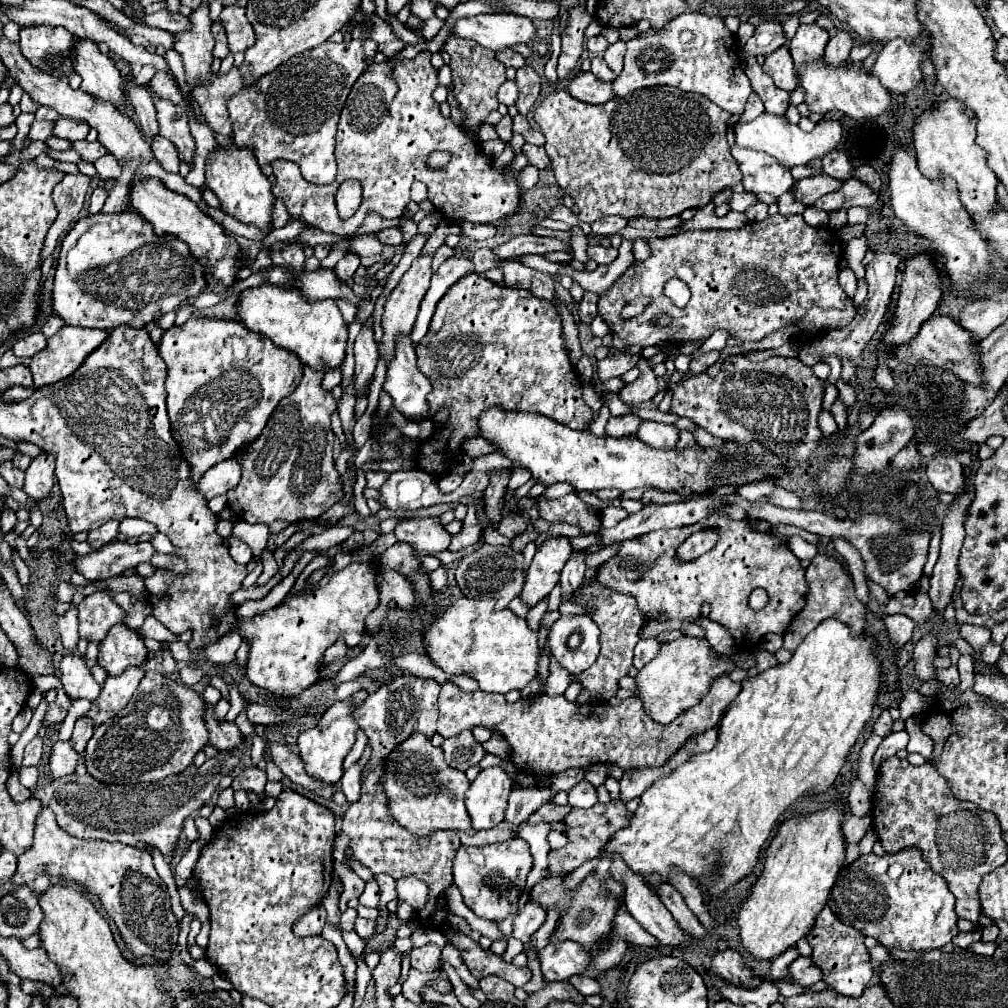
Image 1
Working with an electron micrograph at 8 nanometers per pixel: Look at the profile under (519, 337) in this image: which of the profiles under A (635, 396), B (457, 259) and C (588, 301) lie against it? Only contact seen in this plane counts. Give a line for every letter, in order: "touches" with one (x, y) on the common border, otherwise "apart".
A: apart
B: touches (436, 305)
C: apart

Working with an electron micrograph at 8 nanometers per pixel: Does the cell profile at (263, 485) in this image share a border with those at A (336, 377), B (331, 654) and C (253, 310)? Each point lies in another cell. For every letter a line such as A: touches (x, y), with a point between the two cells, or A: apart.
A: touches (322, 385)
B: apart
C: touches (314, 369)

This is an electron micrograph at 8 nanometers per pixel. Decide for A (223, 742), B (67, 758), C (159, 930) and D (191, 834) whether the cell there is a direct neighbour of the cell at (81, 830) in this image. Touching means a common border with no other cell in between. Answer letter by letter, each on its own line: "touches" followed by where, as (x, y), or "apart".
A: touches (231, 751)
B: touches (64, 775)
C: touches (83, 838)
D: touches (182, 823)

